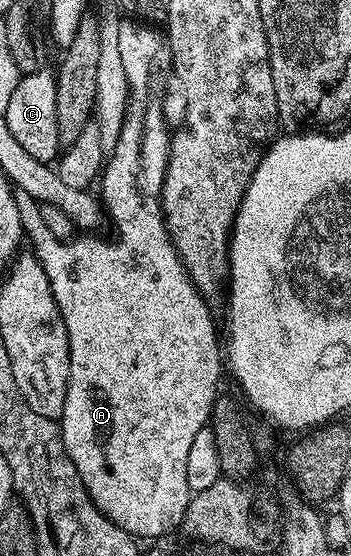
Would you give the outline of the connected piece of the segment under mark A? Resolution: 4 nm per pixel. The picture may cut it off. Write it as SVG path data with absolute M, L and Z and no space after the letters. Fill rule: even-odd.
M125 19L119 25L119 30L113 34L113 40L117 51L121 55L121 67L125 67L127 76L127 113L123 117L123 126L119 132L117 143L109 150L109 156L101 169L101 185L103 181L103 193L101 192L101 204L106 216L111 217L115 224L116 241L106 241L99 235L75 235L70 240L55 238L53 234L45 229L45 224L41 221L39 214L40 202L33 198L24 196L19 204L19 215L25 230L26 240L31 240L30 248L35 254L35 258L41 263L45 275L51 284L53 299L61 311L61 319L65 323L65 331L69 339L69 379L67 380L67 394L65 395L65 407L61 418L61 432L63 435L63 446L73 459L77 467L77 475L85 483L85 487L91 496L91 502L99 508L117 527L121 527L125 532L130 533L136 539L142 537L159 537L162 533L167 533L170 529L178 530L183 524L183 516L187 510L187 504L192 499L192 491L189 487L189 479L185 479L185 466L189 460L189 447L193 444L193 438L197 436L197 431L208 428L211 420L211 408L217 396L215 384L219 381L219 376L225 373L225 357L221 352L221 337L215 334L215 323L211 319L211 311L207 307L199 288L189 279L181 259L171 242L171 236L167 230L167 224L163 222L163 207L161 204L161 194L163 191L163 180L167 170L167 156L171 150L171 133L167 120L163 118L163 102L165 94L169 88L169 78L172 76L171 49L167 45L166 36L159 33L158 28L144 23L139 19Z

